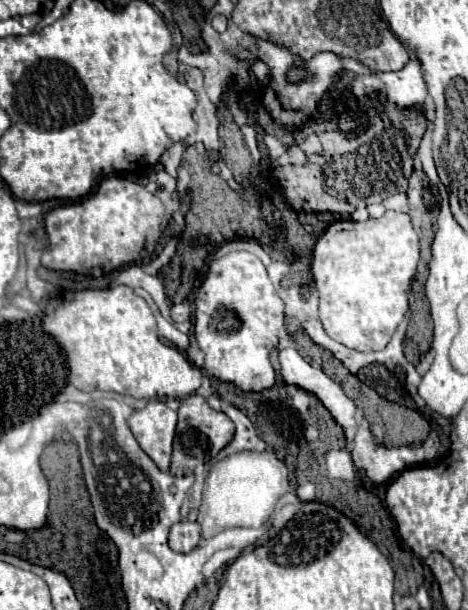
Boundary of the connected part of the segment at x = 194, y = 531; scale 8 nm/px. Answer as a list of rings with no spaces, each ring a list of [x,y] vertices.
[[[180,521],[172,525],[168,545],[176,553],[190,553],[200,541],[200,525],[190,521]]]

